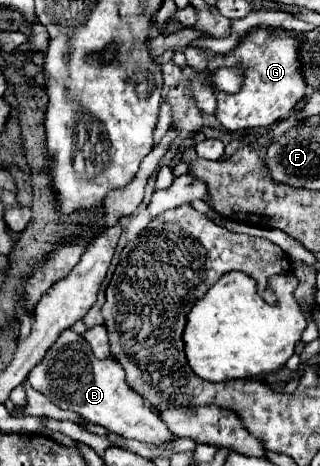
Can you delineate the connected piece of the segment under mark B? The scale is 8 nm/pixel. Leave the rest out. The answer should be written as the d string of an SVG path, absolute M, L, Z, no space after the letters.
M70 328L62 332L42 364L38 364L30 372L28 382L34 390L48 396L56 406L72 410L122 438L134 438L150 446L162 446L176 438L160 420L160 416L144 406L142 396L138 396L138 392L134 392L126 384L126 374L122 372L122 366L116 360L98 360L90 352L86 340Z

